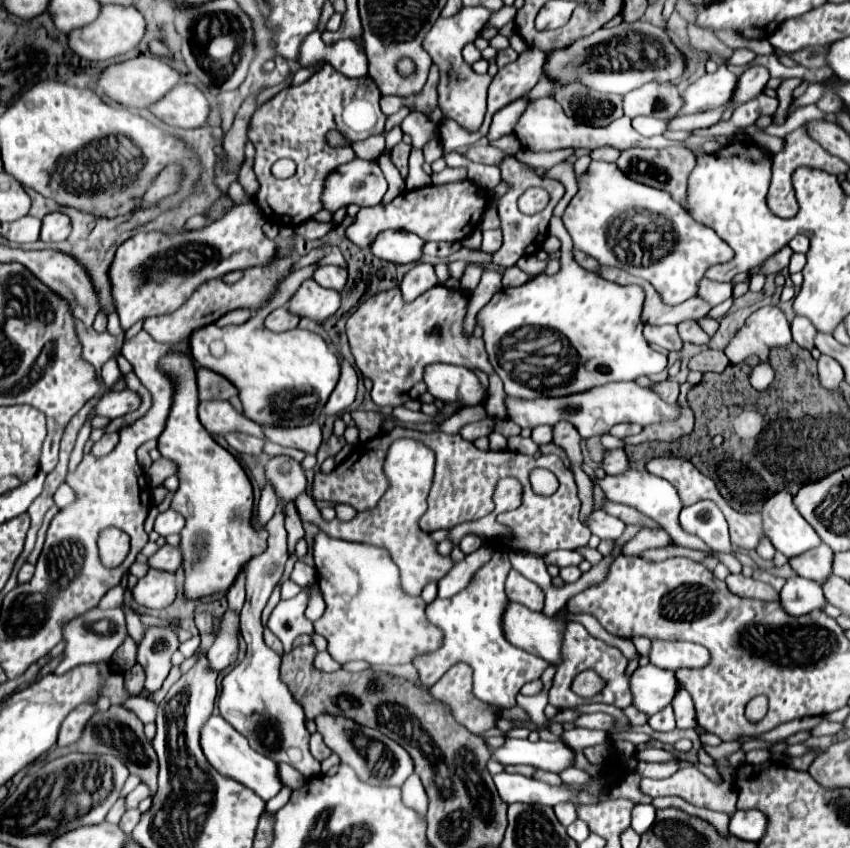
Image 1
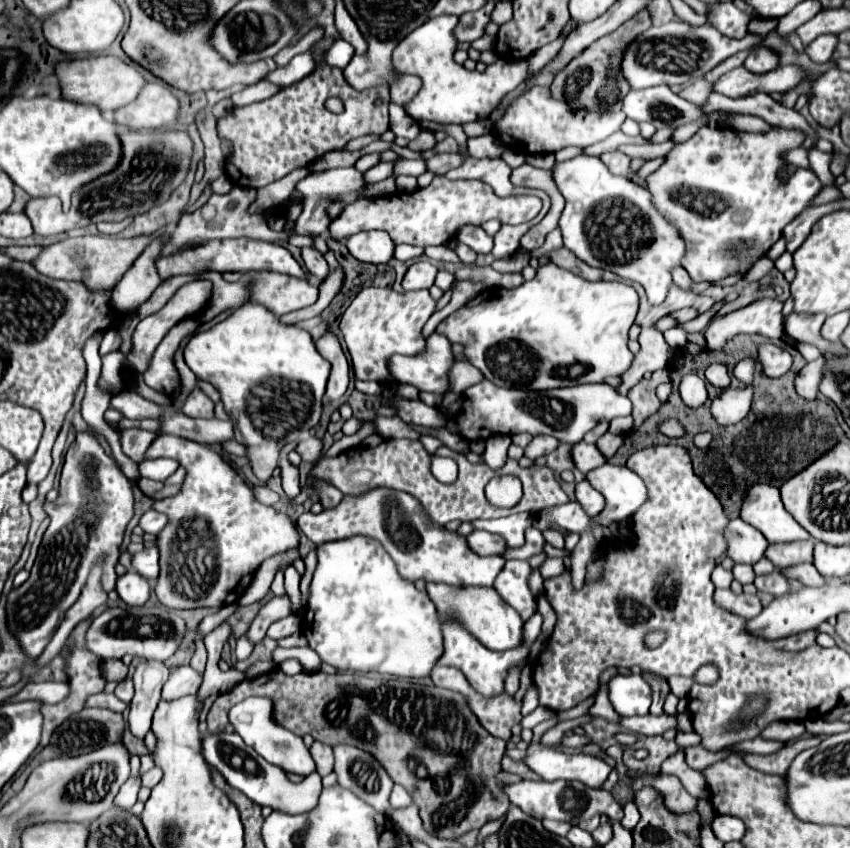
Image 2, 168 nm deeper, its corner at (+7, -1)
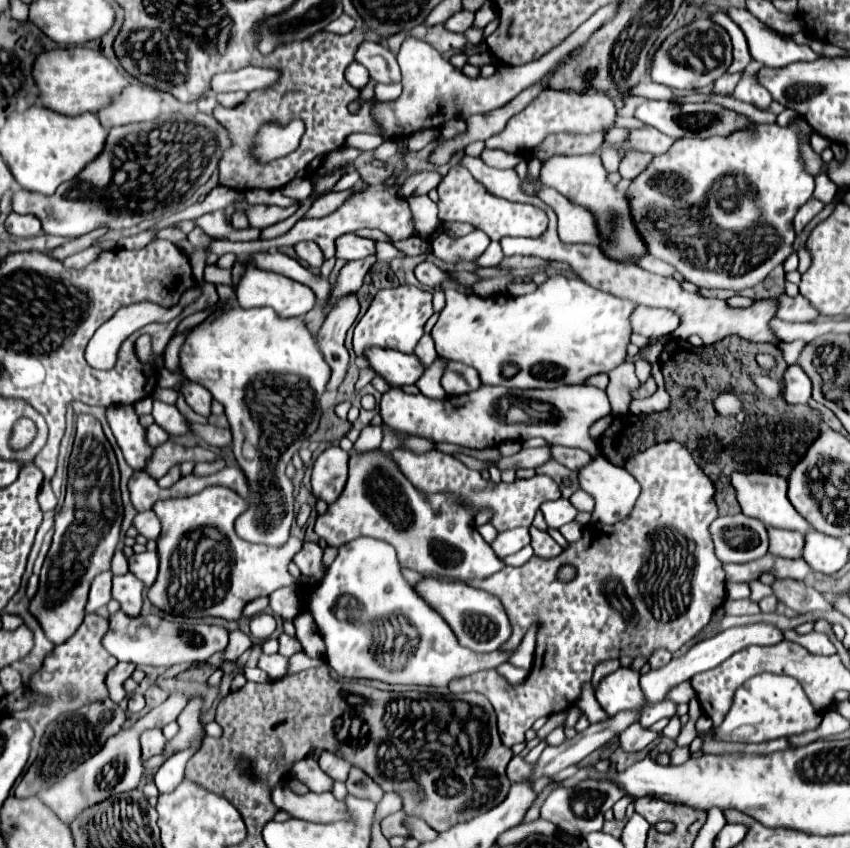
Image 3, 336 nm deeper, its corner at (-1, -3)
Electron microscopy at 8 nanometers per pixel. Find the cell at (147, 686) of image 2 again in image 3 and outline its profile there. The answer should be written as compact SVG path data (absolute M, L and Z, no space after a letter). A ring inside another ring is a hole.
M160 728L148 730L146 734L142 734L140 740L142 740L142 760L148 760L150 756L162 754L162 750L166 746L166 738L164 738Z

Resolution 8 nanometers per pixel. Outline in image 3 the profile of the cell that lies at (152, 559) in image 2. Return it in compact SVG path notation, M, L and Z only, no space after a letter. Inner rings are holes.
M142 552L142 554L134 554L130 560L128 560L128 568L130 572L146 586L150 588L156 580L156 574L158 574L158 554L156 552Z

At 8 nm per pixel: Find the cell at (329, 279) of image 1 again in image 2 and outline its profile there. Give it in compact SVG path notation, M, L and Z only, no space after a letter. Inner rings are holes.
M302 248L302 258L304 258L304 264L306 264L306 270L318 282L322 282L330 274L330 268L328 268L324 256L316 248Z

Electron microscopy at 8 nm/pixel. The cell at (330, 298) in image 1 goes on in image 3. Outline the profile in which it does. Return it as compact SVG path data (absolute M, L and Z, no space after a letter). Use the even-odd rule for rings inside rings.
M248 266L238 288L236 288L236 296L238 296L238 304L242 308L274 308L278 316L282 318L290 318L290 316L304 316L314 304L314 294L310 288L306 288L304 284L300 282L294 282L282 274L276 274L276 272L266 272L266 270L260 270L256 266Z

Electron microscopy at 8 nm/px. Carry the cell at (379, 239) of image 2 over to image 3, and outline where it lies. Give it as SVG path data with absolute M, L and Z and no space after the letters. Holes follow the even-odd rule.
M346 234L336 240L336 258L342 258L346 262L350 260L360 260L370 254L376 254L374 240L370 238L360 238L356 234Z

